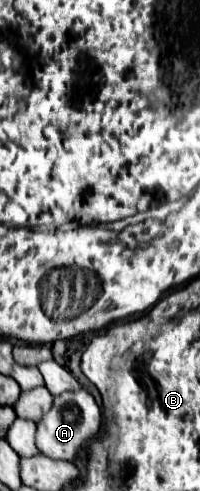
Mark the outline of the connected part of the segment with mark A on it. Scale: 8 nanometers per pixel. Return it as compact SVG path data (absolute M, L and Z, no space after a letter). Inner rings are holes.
M67 391L63 395L53 397L51 411L43 415L37 423L37 449L53 459L67 459L73 461L77 453L85 447L85 443L99 433L101 427L101 409L95 403L95 399L85 391Z

